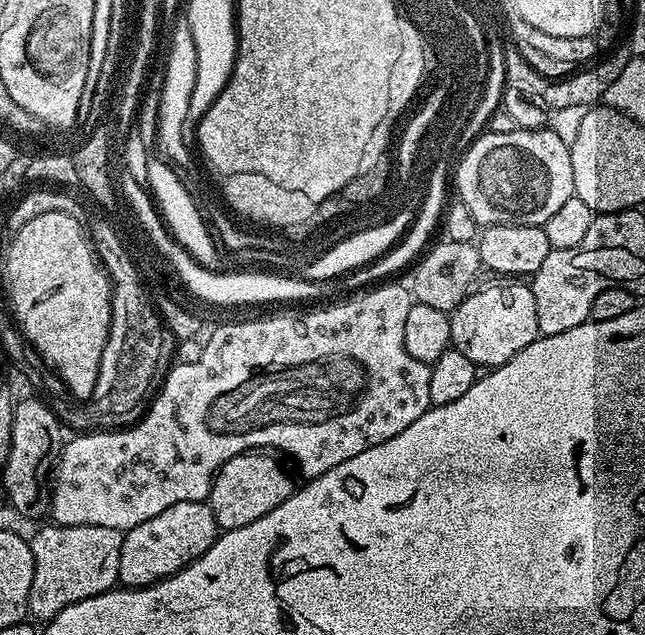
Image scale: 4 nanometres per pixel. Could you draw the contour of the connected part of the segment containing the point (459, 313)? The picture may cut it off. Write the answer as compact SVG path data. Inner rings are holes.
M504 282L501 288L492 284L481 292L473 291L450 315L451 347L466 354L470 362L488 370L514 358L518 350L530 346L530 342L540 336L538 310L534 310L534 294L531 287L524 282Z

